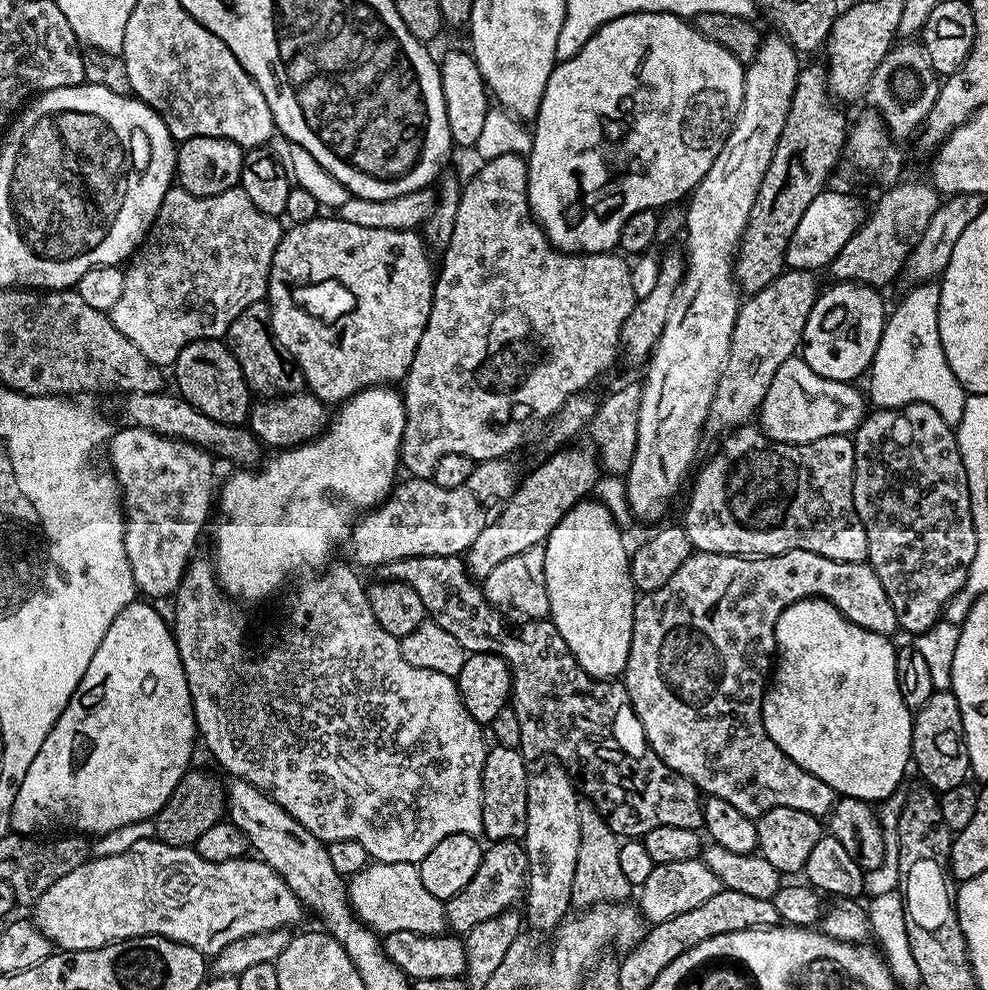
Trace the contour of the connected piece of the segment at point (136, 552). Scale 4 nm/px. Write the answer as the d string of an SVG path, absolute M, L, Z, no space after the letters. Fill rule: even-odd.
M124 426L113 433L106 445L106 453L112 459L110 465L116 483L120 486L122 511L124 514L124 541L126 542L126 558L130 558L130 566L134 574L134 582L145 597L171 597L177 586L182 582L184 572L193 559L192 551L196 548L196 539L200 531L210 520L214 508L214 488L212 492L212 463L211 452L187 444L185 440L171 440L169 436L159 436L149 428Z

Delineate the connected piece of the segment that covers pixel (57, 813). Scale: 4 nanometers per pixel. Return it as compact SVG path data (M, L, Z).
M133 602L114 618L110 630L106 630L106 638L98 642L98 650L94 650L94 658L90 658L90 666L86 666L86 674L82 674L82 682L78 682L78 690L70 698L66 710L54 722L50 734L42 742L42 750L34 754L34 762L30 762L30 770L26 770L26 778L16 791L16 797L6 817L7 823L12 823L11 831L21 836L44 834L47 828L64 828L60 830L75 830L88 838L99 838L110 830L118 830L122 826L130 826L139 820L152 820L166 806L170 794L174 794L174 786L182 782L182 778L190 771L188 764L192 760L192 751L198 748L198 733L196 730L196 715L190 698L190 686L186 682L186 670L182 670L182 658L178 654L176 637L170 627L169 621L160 617L160 612L155 608L155 603Z

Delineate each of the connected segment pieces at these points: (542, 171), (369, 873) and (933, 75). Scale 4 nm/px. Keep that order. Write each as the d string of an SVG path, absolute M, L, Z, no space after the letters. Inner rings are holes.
M631 12L625 16L606 22L588 39L586 46L574 54L574 58L561 60L550 74L550 82L546 82L546 90L542 94L540 109L531 129L532 151L527 154L528 162L528 205L532 217L540 224L546 238L559 252L575 252L591 254L593 252L612 252L619 245L622 226L630 214L638 214L638 210L655 208L663 210L667 204L675 200L683 201L696 189L698 182L714 166L714 158L718 158L718 150L726 142L738 114L742 110L742 94L744 93L745 65L730 54L730 50L722 50L718 42L710 42L691 23L688 24L683 15L675 12Z
M372 862L357 876L351 877L347 885L348 902L356 918L377 934L413 932L419 936L438 936L448 928L445 901L434 898L434 894L422 886L420 869L415 864Z
M900 42L882 58L868 87L867 103L872 103L875 115L884 121L893 137L911 137L923 125L940 93L941 77L932 69L923 43Z

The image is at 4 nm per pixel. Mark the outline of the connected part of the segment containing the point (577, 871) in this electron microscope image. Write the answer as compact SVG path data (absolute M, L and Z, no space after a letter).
M591 802L581 803L578 814L578 866L574 866L574 890L572 903L577 909L592 908L595 904L618 904L633 895L634 886L626 882L626 873L618 863L618 850L622 840L608 825L608 820Z

